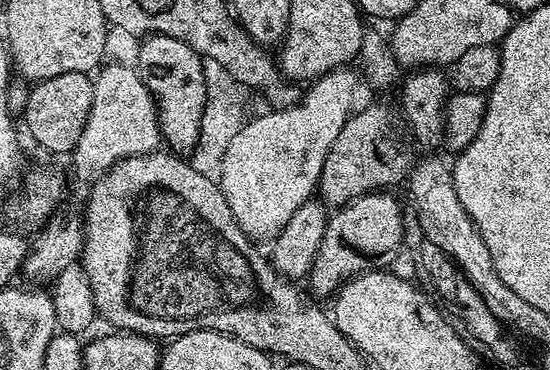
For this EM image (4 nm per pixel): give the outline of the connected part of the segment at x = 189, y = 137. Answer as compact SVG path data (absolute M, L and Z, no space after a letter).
M170 35L147 36L139 44L141 46L138 50L136 70L155 97L162 139L171 151L187 153L199 140L201 117L206 102L203 59L186 43Z

